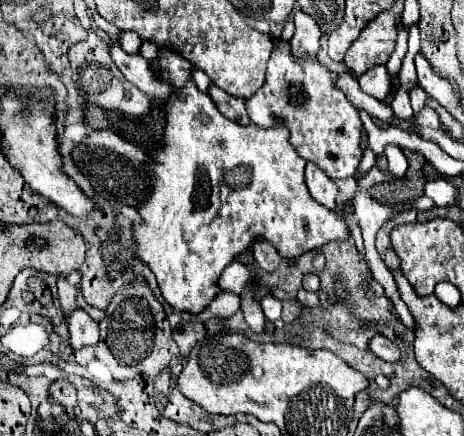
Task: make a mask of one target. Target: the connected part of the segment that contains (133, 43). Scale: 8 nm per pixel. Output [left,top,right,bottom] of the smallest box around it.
[119,30,141,54]

